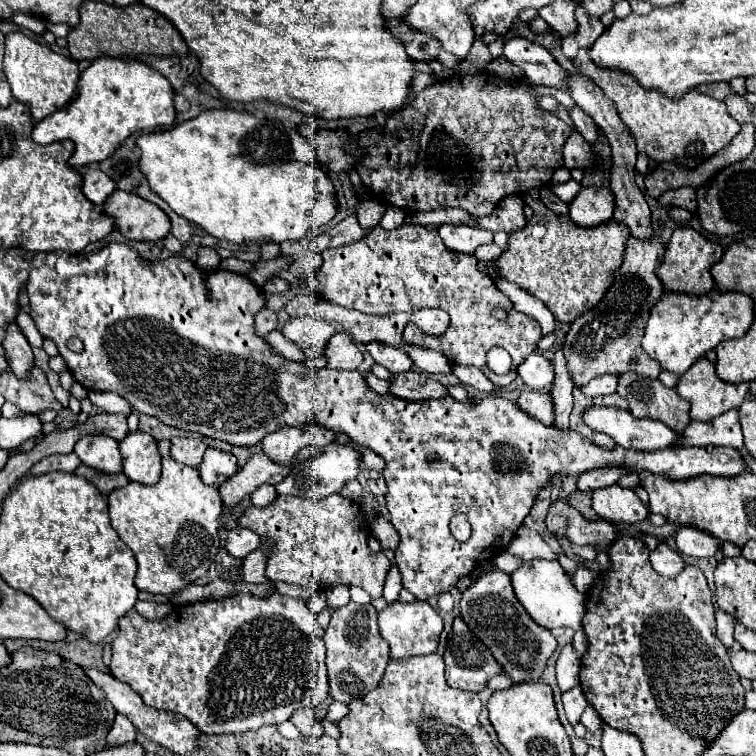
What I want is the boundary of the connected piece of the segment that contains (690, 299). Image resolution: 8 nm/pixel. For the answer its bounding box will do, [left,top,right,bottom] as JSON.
[643,288,755,374]

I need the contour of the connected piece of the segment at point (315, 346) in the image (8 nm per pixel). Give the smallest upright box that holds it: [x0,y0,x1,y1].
[281,316,339,358]

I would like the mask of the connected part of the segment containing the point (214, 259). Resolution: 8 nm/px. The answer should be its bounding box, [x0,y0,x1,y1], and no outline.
[197,248,221,270]

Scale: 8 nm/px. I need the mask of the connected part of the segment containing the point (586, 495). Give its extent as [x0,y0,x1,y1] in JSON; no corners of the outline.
[567,490,599,522]

